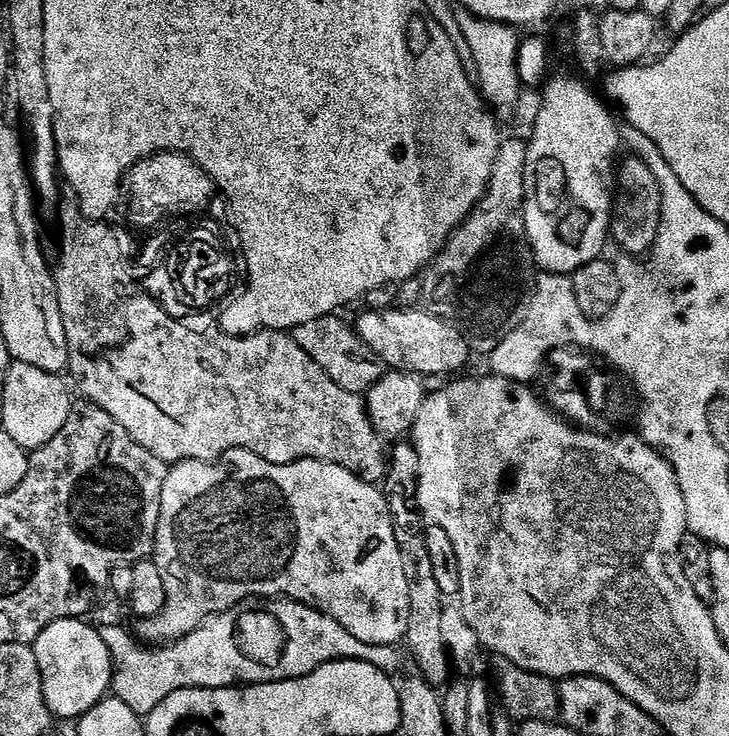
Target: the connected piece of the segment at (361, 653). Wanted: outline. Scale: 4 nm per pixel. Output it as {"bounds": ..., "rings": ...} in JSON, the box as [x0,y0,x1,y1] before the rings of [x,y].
{"bounds":[100,598,400,718],"rings":[[[260,598],[255,602],[237,604],[229,612],[211,616],[204,627],[186,634],[180,640],[173,640],[170,646],[152,647],[137,639],[129,629],[128,632],[116,624],[110,625],[109,628],[100,628],[100,636],[105,640],[112,655],[115,699],[126,702],[126,706],[130,706],[130,710],[134,710],[142,718],[148,717],[162,701],[170,698],[174,690],[183,688],[230,688],[236,685],[273,684],[279,680],[302,678],[322,665],[329,664],[331,660],[370,662],[378,666],[378,670],[389,674],[396,674],[400,668],[400,656],[393,645],[374,646],[358,642],[358,638],[354,638],[354,634],[350,634],[346,626],[334,622],[334,618],[330,618],[325,612],[299,604],[296,600],[283,598],[273,599],[271,603]]]}

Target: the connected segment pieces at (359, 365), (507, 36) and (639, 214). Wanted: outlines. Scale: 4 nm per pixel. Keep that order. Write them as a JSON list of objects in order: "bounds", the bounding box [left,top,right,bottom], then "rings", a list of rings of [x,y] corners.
[{"bounds":[290,314,386,396],"rings":[[[336,314],[314,318],[314,322],[302,322],[302,326],[291,329],[290,334],[298,346],[302,346],[302,350],[306,350],[306,354],[310,354],[310,358],[314,358],[314,362],[318,362],[318,366],[322,366],[322,370],[326,370],[338,386],[342,386],[342,390],[364,396],[384,377],[386,365],[378,354],[374,354],[374,350],[370,350],[370,346],[366,346],[366,342],[362,342],[355,327],[340,318]]]},{"bounds":[456,10,542,141],"rings":[[[467,10],[457,11],[456,17],[458,26],[462,26],[464,40],[470,46],[470,54],[474,54],[474,76],[478,81],[480,95],[495,109],[498,113],[499,123],[507,131],[509,128],[512,131],[509,133],[515,139],[527,141],[536,128],[542,96],[535,87],[525,86],[520,81],[521,33],[510,24],[483,20],[480,16],[475,16]]]},{"bounds":[611,154,662,258],"rings":[[[634,154],[629,155],[629,160],[625,164],[623,161],[616,173],[611,239],[621,248],[621,253],[633,258],[647,257],[656,245],[661,222],[662,190],[658,186],[658,178],[654,178],[654,173],[644,160],[639,160]]]}]

